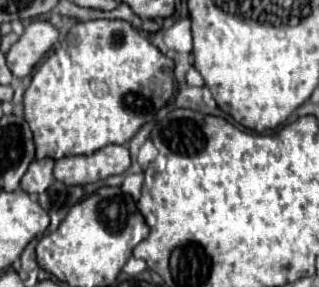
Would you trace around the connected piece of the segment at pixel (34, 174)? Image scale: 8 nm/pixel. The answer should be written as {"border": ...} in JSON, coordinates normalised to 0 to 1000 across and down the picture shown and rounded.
{"border":[[[147,547],[147,554],[97,568],[97,582],[85,589],[85,603],[66,624],[66,659],[91,679],[103,679],[103,672],[122,679],[160,638],[166,638],[166,561]]]}

